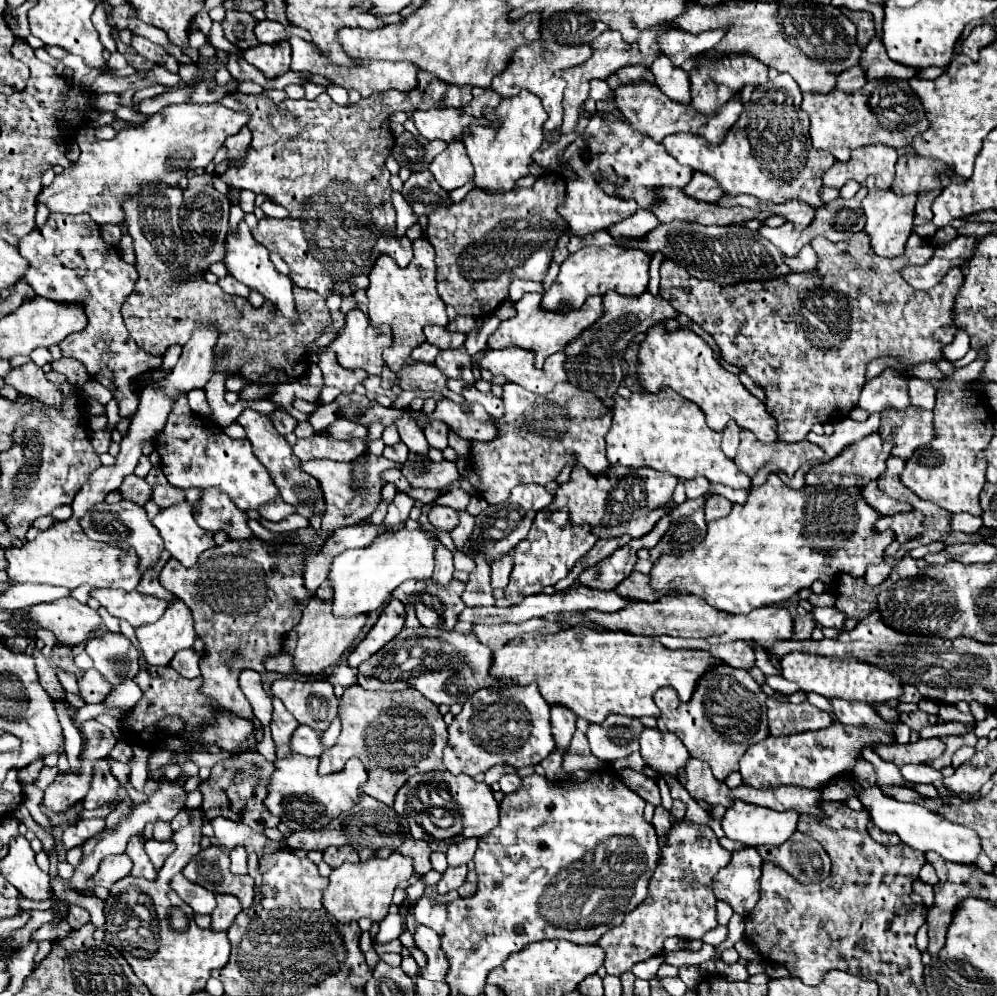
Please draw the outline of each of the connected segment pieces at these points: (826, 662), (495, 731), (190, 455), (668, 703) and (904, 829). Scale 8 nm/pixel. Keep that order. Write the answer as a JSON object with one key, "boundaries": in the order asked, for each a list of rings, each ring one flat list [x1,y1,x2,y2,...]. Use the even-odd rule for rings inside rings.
{"boundaries":[[[791,652,791,654,785,654,785,658,781,658,781,672,783,672,783,678,795,682,799,686,799,690,817,692,829,700,841,698,841,700,849,700,849,702,873,704,873,702,897,700,903,694,901,682,895,674,891,674,883,668,877,668,873,664,853,660,853,658,839,660,839,658]],[[533,684,507,686,505,690,477,690,477,694,463,704,463,710,453,718,447,732,449,742,443,750,443,762,451,774,475,776,495,764,525,768,539,764,555,748,549,726,549,704],[509,720,513,720,515,726,509,726]],[[183,396,173,404,167,426,155,440,155,448,161,454,161,470,171,486,183,490,217,488,227,492,241,510,257,510,279,498,277,486,273,486,265,466,257,462,247,438,231,440,219,426,205,428,199,416,191,412,187,398]],[[721,662,717,670,709,670,709,674,697,682,697,690,689,702,681,702,671,687,663,687,654,694,660,709,657,727,661,732,677,734,693,758,705,760,711,766,713,776,725,780,729,772,739,770,737,762,745,750,753,742,769,736,765,698,761,686,747,670]],[[869,786,863,788,859,794,859,800,863,804,863,808,869,812,871,822,881,828,887,834,897,834,901,838,903,844,911,846,913,850,923,850,923,852,937,852,941,854,945,860,949,862,959,862,959,864,969,864,975,862,979,852,981,852,981,842,979,836,965,826,953,824,949,820,945,820,943,816,923,808,921,804,907,804,907,802,899,802,891,796,885,796,881,792,881,788,877,786]]]}

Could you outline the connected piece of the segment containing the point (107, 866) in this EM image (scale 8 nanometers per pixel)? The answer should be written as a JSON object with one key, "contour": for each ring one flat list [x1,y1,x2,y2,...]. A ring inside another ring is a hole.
{"contour":[[119,854,119,856,109,856,101,860,101,866,97,870,97,874,91,878,91,882,95,886,103,886,109,888,115,880,127,876,131,872,131,862,127,854]]}

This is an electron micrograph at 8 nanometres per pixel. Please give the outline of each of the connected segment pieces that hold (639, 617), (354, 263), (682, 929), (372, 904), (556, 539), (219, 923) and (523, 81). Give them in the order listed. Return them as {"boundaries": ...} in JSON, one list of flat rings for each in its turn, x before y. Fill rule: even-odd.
{"boundaries":[[[661,596,657,602,629,602,625,610,617,610,617,614,601,614,597,610,579,612,591,624,601,626,609,632,631,632,637,636,681,636,681,638,705,638,709,644,727,644,735,640,759,642,763,646,773,646,773,642,789,640,793,634,793,618,783,606,761,606,745,614,725,614,721,610,711,608,705,600,697,596]],[[419,72,417,74,417,88,415,90,409,90,409,92,397,92,397,90,387,90,387,92,375,92,373,96,369,96,369,98,363,98,363,100,359,100,357,104,347,104,347,106,339,106,339,104,335,104,331,98,329,98,329,94,327,92,323,92,323,94,319,94,315,100,285,100,285,102,281,102,281,104,273,104,269,98,265,98,263,94,259,94,259,96,253,96,253,94,229,94,229,96,225,96,225,98,221,98,219,102,223,104,223,106,227,106,227,108,231,108,231,110,245,110,245,114,249,114,249,122,247,122,247,128,253,132,253,140,251,140,251,144,249,144,249,150,245,152,245,158,237,164,237,166,229,166,227,168,227,172,221,176,221,180,225,182,225,184,229,184,229,186,233,186,233,188,237,188,237,190,251,190,251,192,265,192,271,200,275,200,277,204,281,204,281,206,285,206,287,210,289,210,289,216,285,218,285,220,277,220,277,218,265,218,265,220,259,220,259,224,251,230,251,234,253,234,253,238,259,242,259,244,263,244,269,252,275,252,275,254,279,254,287,264,289,264,289,268,291,268,291,280,293,280,293,284,297,284,297,286,301,286,301,288,311,288,311,290,315,290,315,292,319,292,323,298,327,298,333,290,337,290,339,294,353,294,355,290,359,290,359,288,367,288,369,286,369,280,367,280,367,276,369,276,369,270,371,270,371,266,373,266,373,262,375,262,375,258,379,256,379,254,389,254,389,256,393,256,393,260,399,264,399,266,407,266,409,262,411,262,411,258,413,258,413,252,411,252,411,242,407,240,407,238,403,238,403,240,395,240,393,236,389,236,389,232,393,232,395,230,395,210,383,210,383,208,387,208,385,206,385,202,389,202,389,196,391,196,391,184,389,184,389,170,385,168,385,160,387,160,387,156,391,154,391,148,393,148,393,132,391,132,391,116,397,112,397,110,403,110,403,112,413,112,413,110,417,110,417,102,425,96,425,92,427,92,427,86,431,84,431,80,433,80,433,76,429,76,427,72],[353,200,365,200,369,206,373,206,373,208,377,208,377,210,353,210]],[[681,820,665,834,661,860,649,882,647,898,637,904,621,926,611,928,597,942,605,950,607,974,619,976,631,970,633,964,663,952,663,942,669,936,693,940,717,926,717,908,713,894,713,876,731,858,731,852,719,846,715,832,709,826]],[[391,854,389,858,371,858,365,862,345,862,339,868,335,868,329,876,329,886,323,892,323,906,325,910,341,924,357,922,361,918,369,918,373,922,381,922,391,906,393,890,399,882,405,882,413,876,413,862,409,856]],[[567,510,537,512,527,538,513,548,515,570,511,572,509,584,505,588,505,598,509,600,509,604,517,604,525,596,539,594,545,586,555,586,561,578,565,578,575,562,581,560,597,542,597,538,589,530,589,526,571,526]],[[217,894,217,908,211,912,213,930,229,930,229,926,233,924,235,916,241,912,241,904,239,898,227,896,227,894]],[[537,40,537,42,531,42,531,44,525,44,521,48,517,48,517,52,513,54,509,66,493,78,493,84,491,88,501,96,501,98,511,98,511,96,517,96,523,88,533,92,535,96,541,98,543,102,543,108,545,112,549,114,547,122,545,122,545,130,547,132,553,132,561,126,563,122,563,106,561,106,561,100,563,100,563,90,565,90,565,80,557,78,555,72,557,70,563,70,563,68,573,68,573,66,579,66,581,62,589,60,593,54,593,48,589,44,581,44,581,46,561,46,557,42,545,42,545,40]]]}

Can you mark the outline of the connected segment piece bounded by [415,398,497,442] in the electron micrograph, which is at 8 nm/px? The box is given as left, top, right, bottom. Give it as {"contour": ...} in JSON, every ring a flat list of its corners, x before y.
{"contour":[[445,398,441,402,437,402,437,408,431,416,427,416,423,412,415,412,415,414,419,416,415,420,419,428,425,428,433,420,441,420,449,426,451,432,455,432,457,436,461,436,465,440,489,442,497,434,497,428,489,420,489,414,485,412,485,408,477,406,477,404,467,404,467,402,455,404]]}

